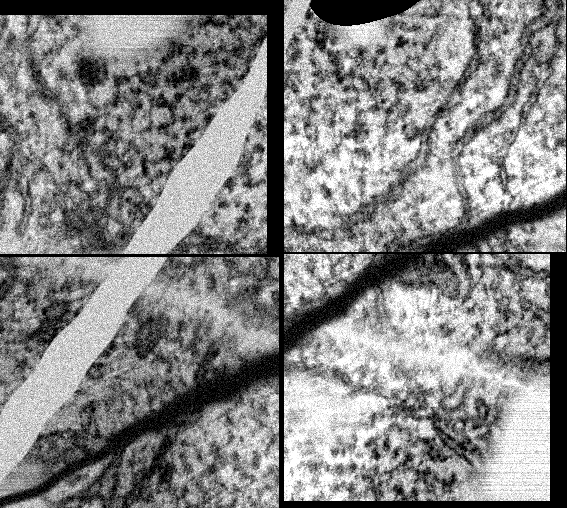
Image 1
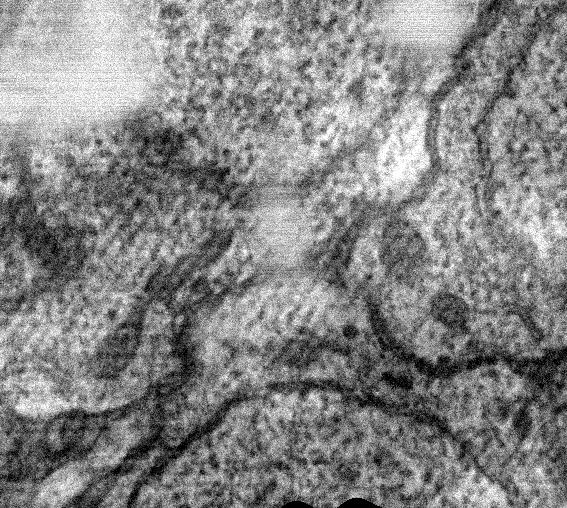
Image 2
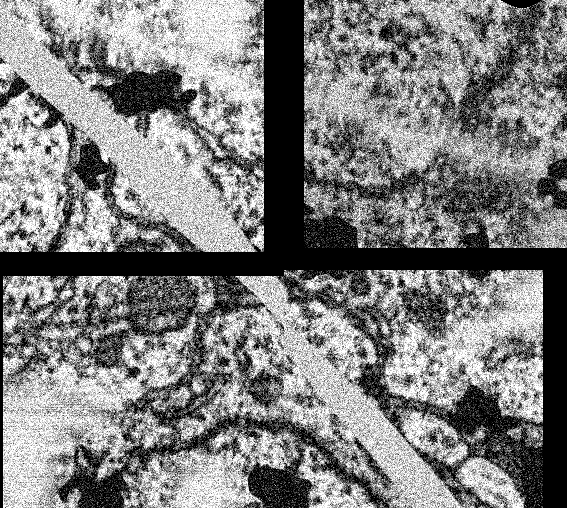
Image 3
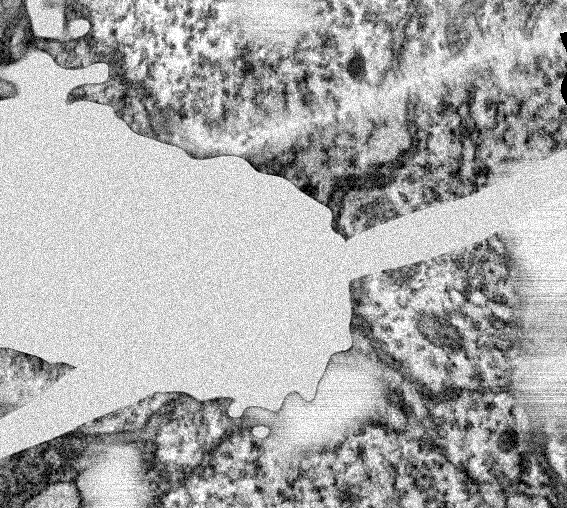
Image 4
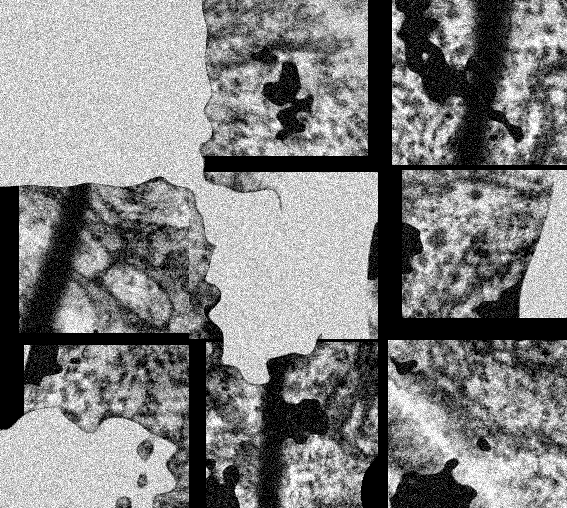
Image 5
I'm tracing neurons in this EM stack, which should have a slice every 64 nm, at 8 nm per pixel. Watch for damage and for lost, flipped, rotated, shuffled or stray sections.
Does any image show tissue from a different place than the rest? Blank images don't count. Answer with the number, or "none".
none

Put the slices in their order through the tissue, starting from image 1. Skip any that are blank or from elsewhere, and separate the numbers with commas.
1, 3, 5, 2, 4

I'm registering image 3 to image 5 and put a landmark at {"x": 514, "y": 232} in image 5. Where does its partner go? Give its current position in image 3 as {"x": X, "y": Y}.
{"x": 112, "y": 448}

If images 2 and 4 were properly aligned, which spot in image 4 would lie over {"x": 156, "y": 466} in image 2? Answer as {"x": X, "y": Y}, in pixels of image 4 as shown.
{"x": 158, "y": 495}

